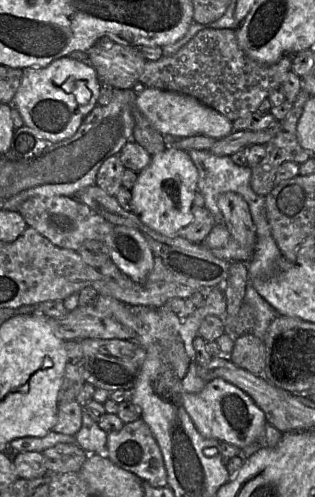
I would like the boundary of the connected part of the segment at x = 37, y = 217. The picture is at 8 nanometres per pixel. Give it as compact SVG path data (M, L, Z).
M32 197L18 208L27 225L59 248L77 251L87 240L101 240L112 231L114 225L75 197Z

